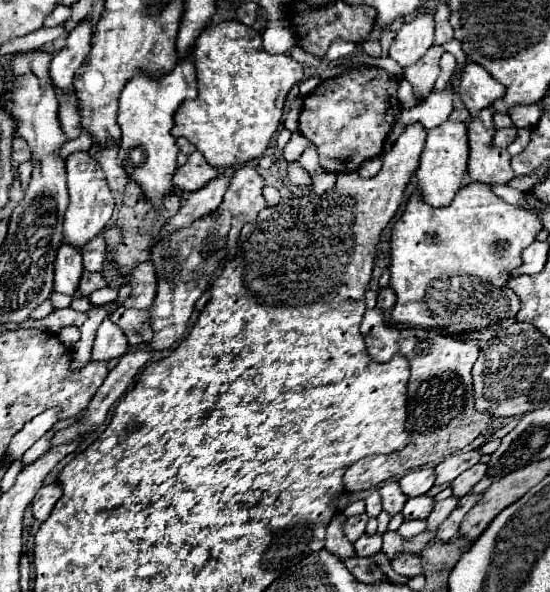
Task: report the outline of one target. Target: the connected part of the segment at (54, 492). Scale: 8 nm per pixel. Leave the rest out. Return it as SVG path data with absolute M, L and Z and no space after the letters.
M49 484L49 486L43 486L35 498L33 498L33 504L31 504L31 510L33 510L33 518L37 522L45 522L45 518L51 514L57 498L61 496L61 488L55 484Z

